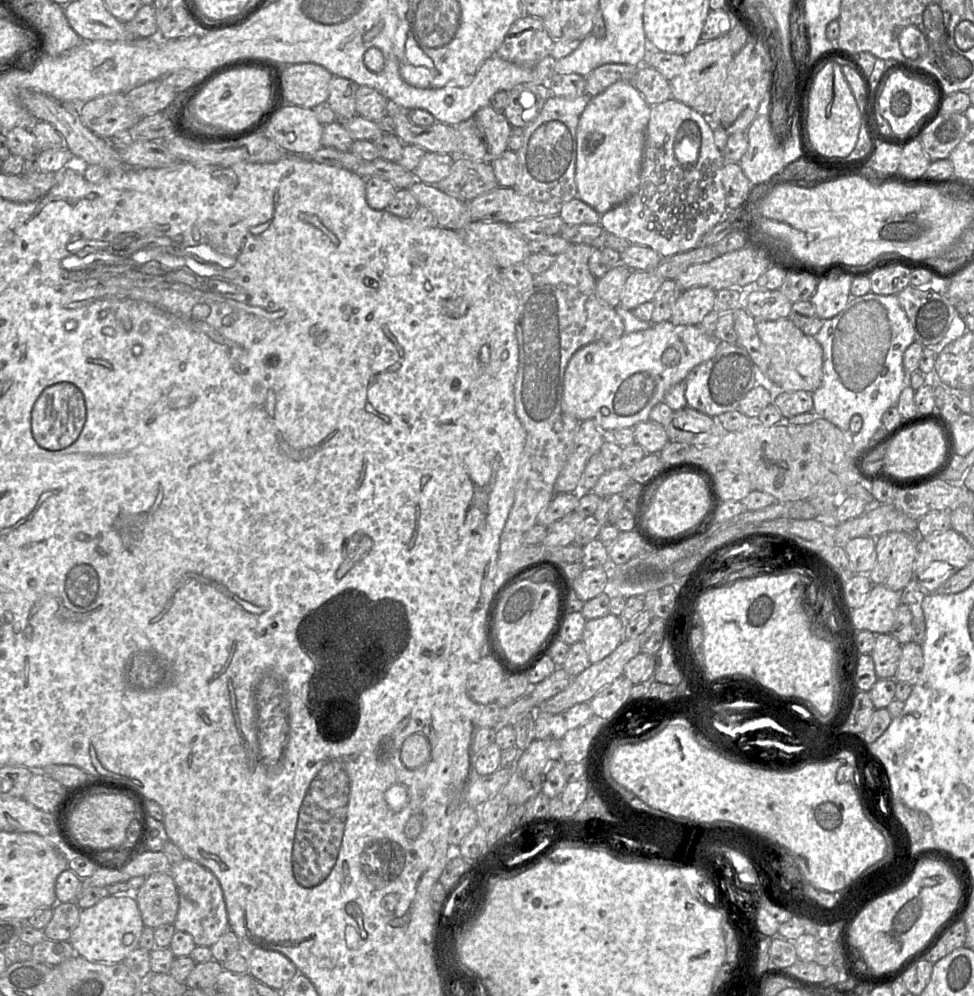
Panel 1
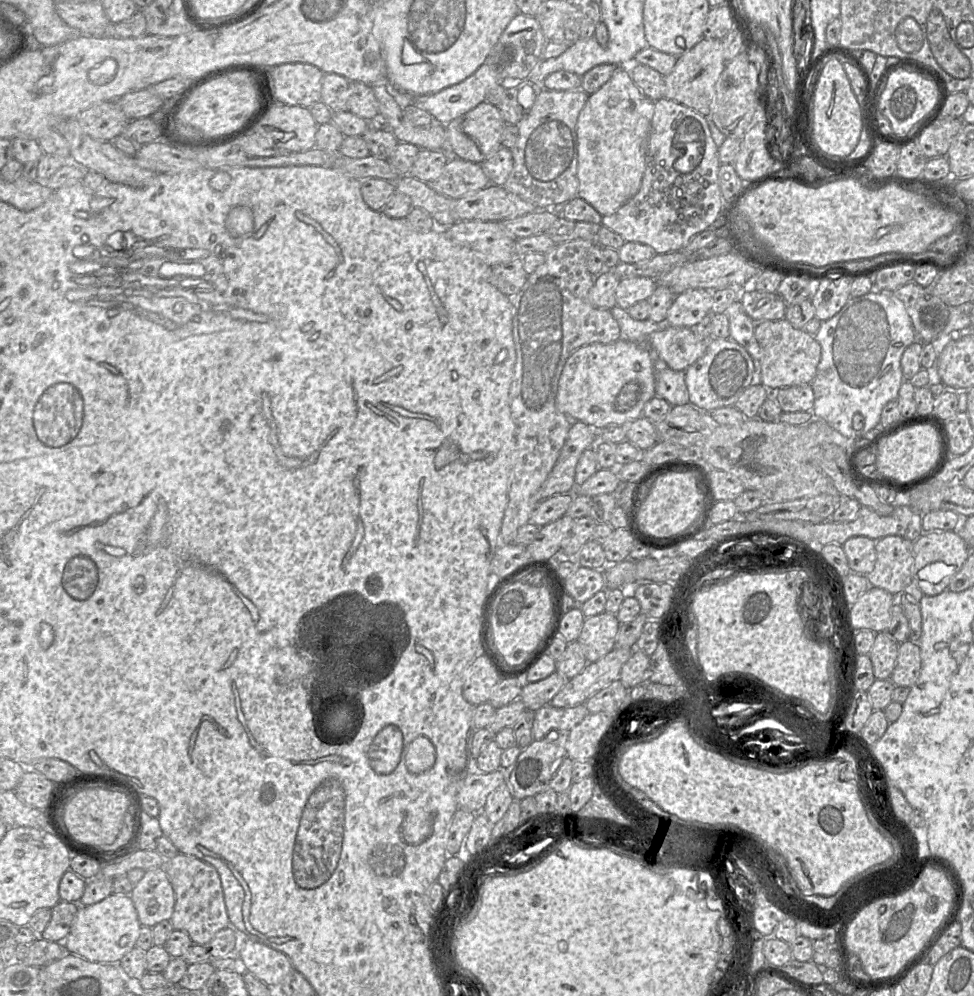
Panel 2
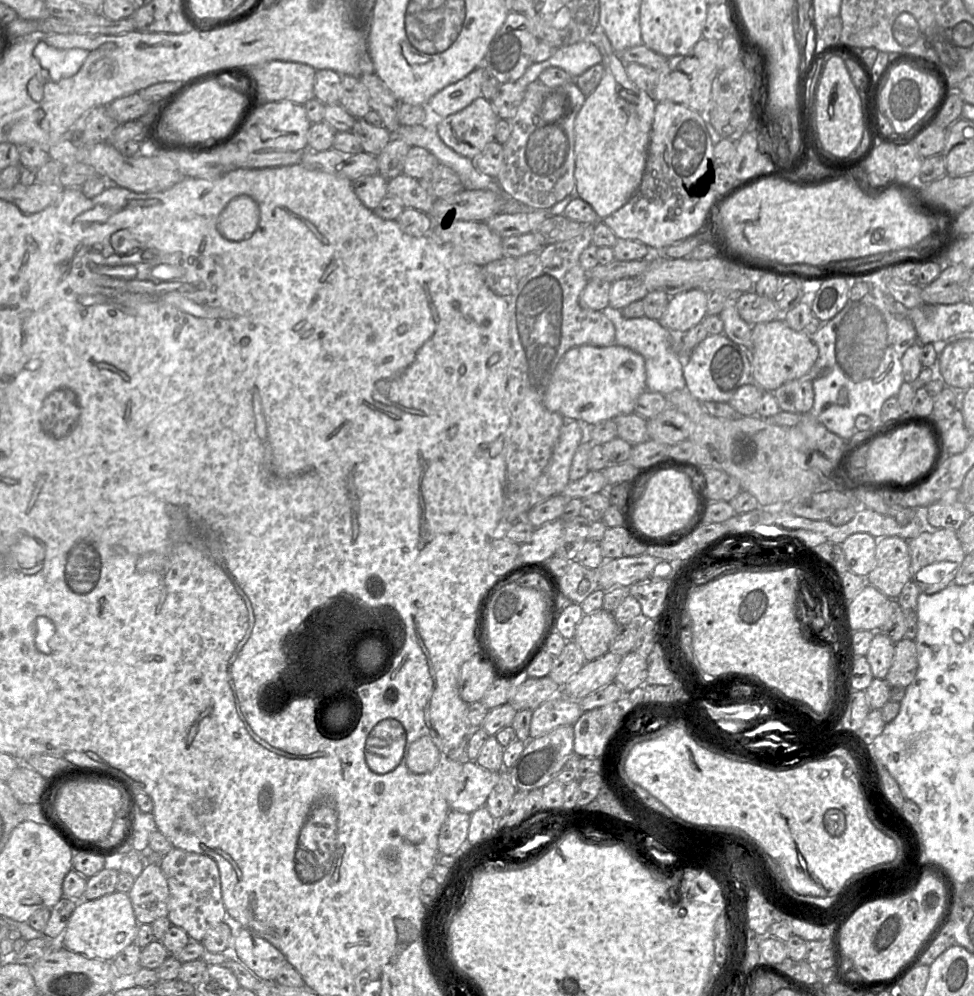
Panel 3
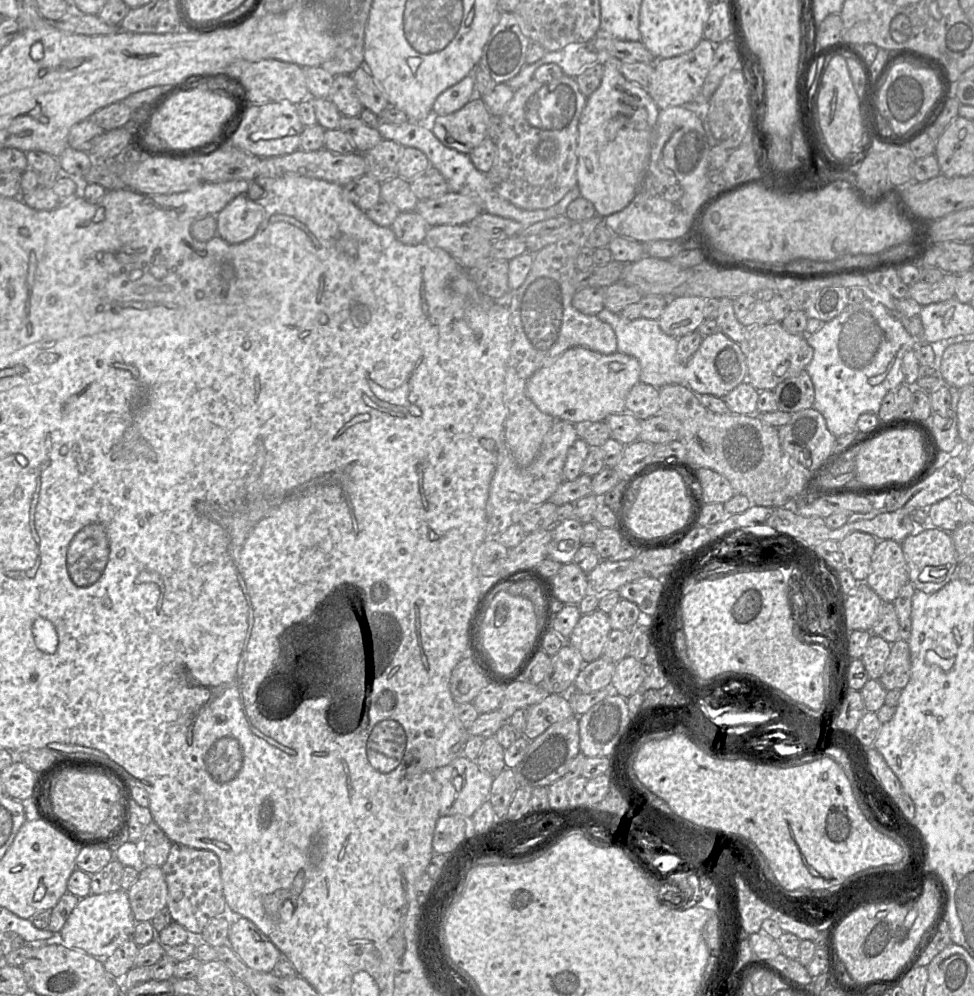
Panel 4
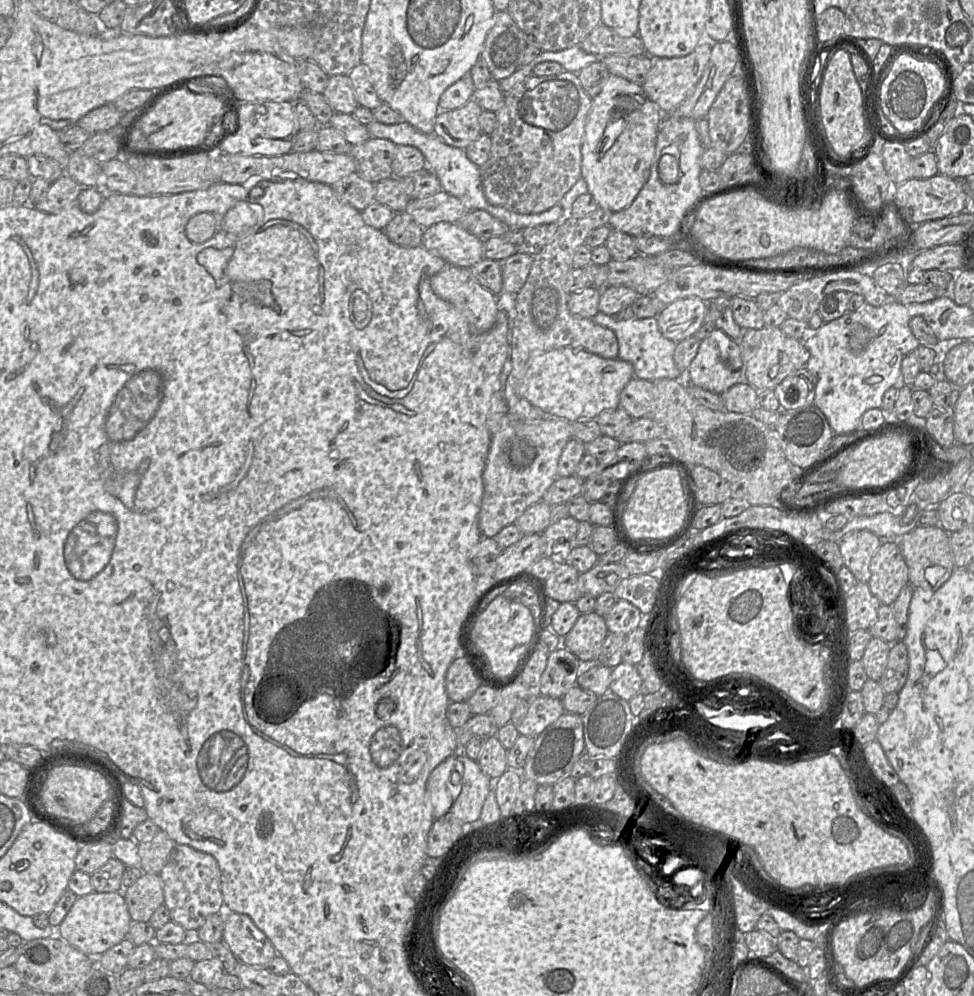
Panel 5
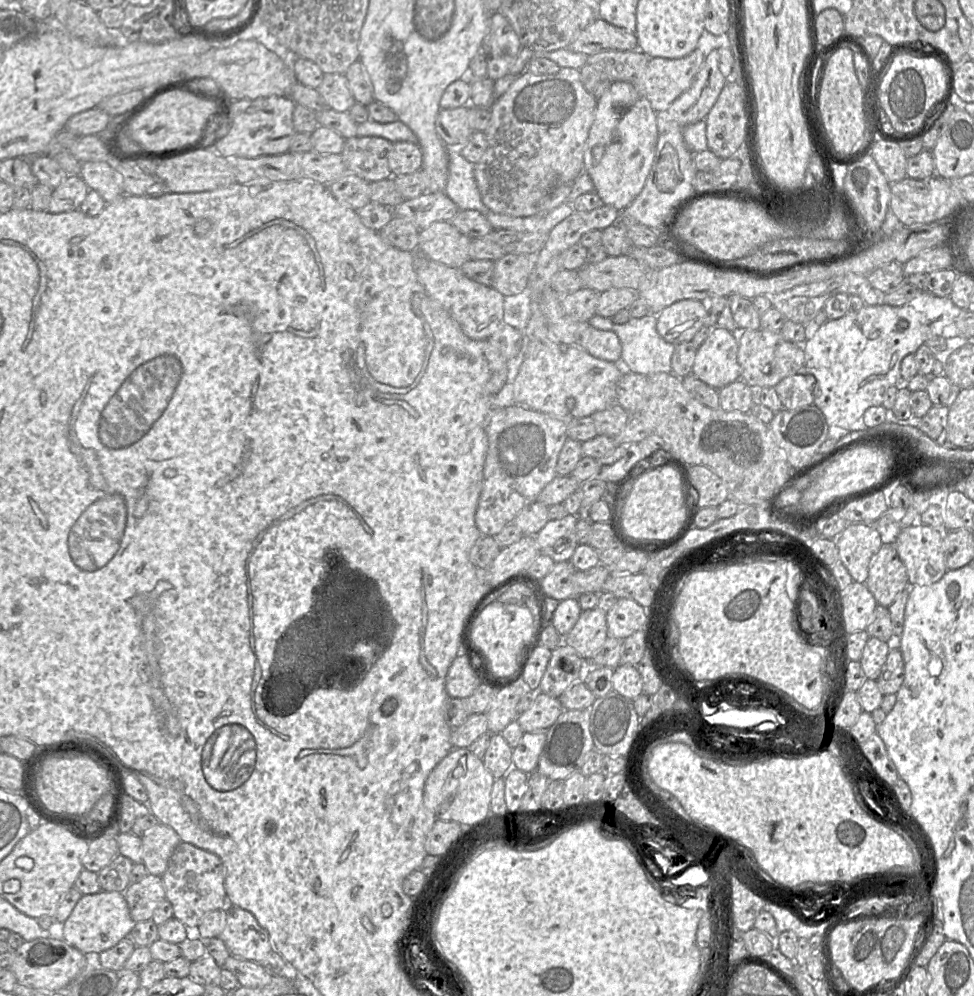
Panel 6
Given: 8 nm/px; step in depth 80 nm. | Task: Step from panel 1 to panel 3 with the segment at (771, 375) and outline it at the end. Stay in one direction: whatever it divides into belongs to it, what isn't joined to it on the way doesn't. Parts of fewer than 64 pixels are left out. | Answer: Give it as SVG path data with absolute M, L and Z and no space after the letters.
M782 317L752 325L752 381L763 391L774 392L784 383L808 375L818 355L819 349L811 336L791 329Z

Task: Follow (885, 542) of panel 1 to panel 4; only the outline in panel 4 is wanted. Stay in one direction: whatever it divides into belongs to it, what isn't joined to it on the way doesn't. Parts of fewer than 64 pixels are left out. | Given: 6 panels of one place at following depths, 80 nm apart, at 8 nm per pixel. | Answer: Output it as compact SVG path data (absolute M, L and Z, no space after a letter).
M879 540L871 557L870 573L865 583L883 602L893 602L908 582L908 566L901 542Z

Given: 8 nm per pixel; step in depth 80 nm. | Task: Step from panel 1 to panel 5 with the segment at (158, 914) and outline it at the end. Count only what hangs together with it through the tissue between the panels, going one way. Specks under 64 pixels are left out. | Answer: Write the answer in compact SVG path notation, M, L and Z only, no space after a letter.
M143 873L131 886L122 890L133 922L148 922L153 913L164 904L164 888L156 873Z

